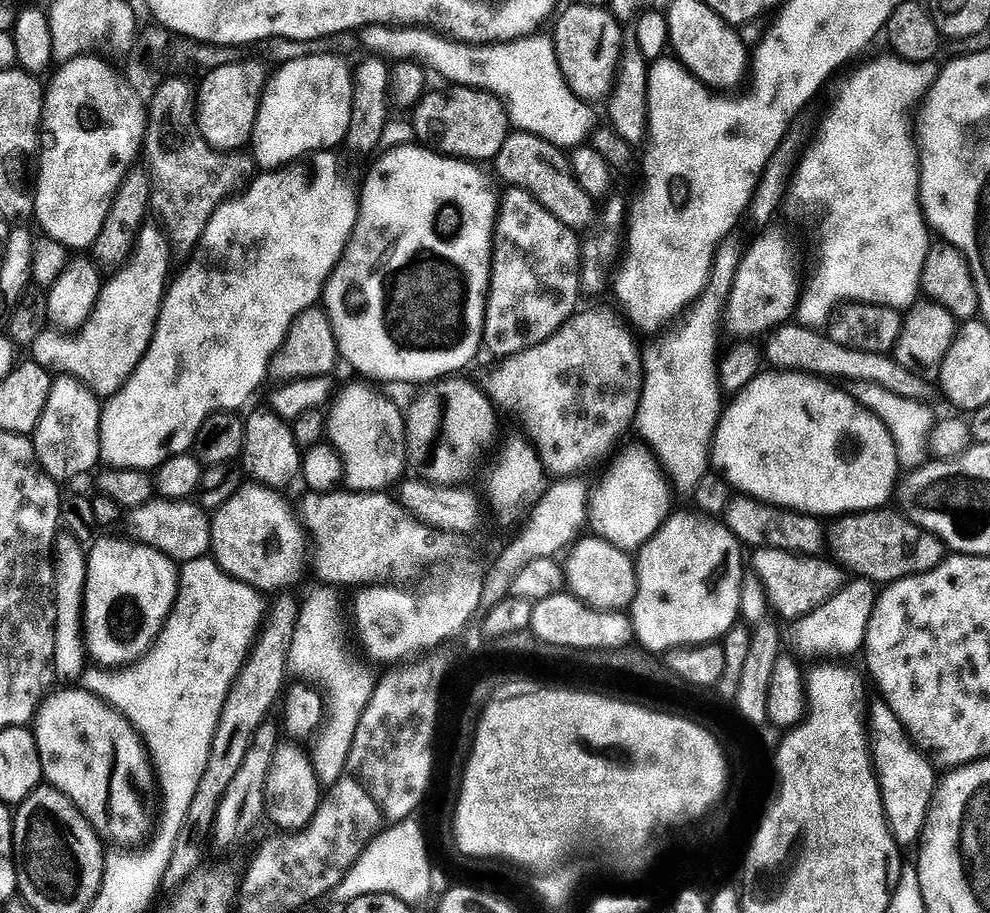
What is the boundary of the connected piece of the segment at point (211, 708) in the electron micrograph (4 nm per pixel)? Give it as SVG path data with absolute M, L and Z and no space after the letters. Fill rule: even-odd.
M215 559L187 561L178 572L176 604L158 637L162 646L154 646L153 656L148 661L145 659L139 666L109 675L112 677L104 684L108 691L107 703L132 723L132 727L144 741L155 779L166 782L166 786L178 786L166 790L180 790L180 786L188 790L190 782L198 782L198 766L207 766L208 759L204 756L204 748L212 748L214 742L214 736L210 736L210 730L216 730L212 722L220 720L218 708L224 708L222 698L227 698L230 694L232 683L248 661L248 654L252 651L266 619L266 604L260 600L263 600L261 593L223 572ZM130 674L146 674L148 678L144 680L148 682L142 682L140 686L136 682L130 684Z

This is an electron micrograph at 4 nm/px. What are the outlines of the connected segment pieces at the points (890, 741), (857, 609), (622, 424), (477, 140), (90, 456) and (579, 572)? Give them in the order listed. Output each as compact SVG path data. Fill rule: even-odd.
M880 706L872 720L870 716L870 724L874 729L874 763L880 777L884 815L888 817L892 839L897 845L912 844L915 840L917 843L928 827L930 809L938 791L938 775L928 761L931 759L913 744L902 722L898 722L896 715L887 706Z
M859 578L845 583L834 598L830 598L818 610L803 616L795 625L796 636L804 648L813 648L816 652L857 652L864 647L864 639L870 626L870 618L876 609L878 599L877 585L870 580Z
M577 311L576 315L568 319L567 322L559 328L546 342L542 342L533 348L527 348L525 352L519 352L517 356L509 356L503 361L504 363L504 392L508 392L508 396L512 396L512 400L516 400L516 405L520 407L523 415L528 415L528 425L526 431L534 441L540 459L543 460L545 469L549 473L553 472L556 478L572 478L575 477L586 464L591 460L596 460L599 456L604 455L610 448L616 444L616 439L623 434L629 427L633 427L636 413L640 409L641 388L644 385L644 361L640 348L636 345L632 338L633 333L629 327L625 326L612 314L608 312L584 312Z
M453 87L451 91L441 96L428 94L420 101L414 112L417 137L449 158L469 162L495 161L510 131L509 110L504 101L476 88Z
M62 374L53 381L46 410L32 435L40 465L53 480L65 482L82 476L101 463L101 414L99 397L80 380Z
M577 539L567 553L566 584L571 595L601 612L624 612L631 609L632 601L636 599L636 565L633 557L621 548L615 548L606 539L584 539Z

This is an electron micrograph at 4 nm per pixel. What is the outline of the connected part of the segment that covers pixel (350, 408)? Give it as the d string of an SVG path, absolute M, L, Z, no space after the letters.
M348 384L337 396L335 393L326 412L326 436L342 458L344 484L351 491L383 492L391 489L391 484L399 485L405 475L404 468L408 464L408 447L404 444L406 416L390 397L364 384Z

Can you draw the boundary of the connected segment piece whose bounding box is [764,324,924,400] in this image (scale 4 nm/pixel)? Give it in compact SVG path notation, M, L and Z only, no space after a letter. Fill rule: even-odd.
M804 324L780 325L777 329L769 333L767 337L767 344L764 345L764 358L765 361L771 363L769 364L773 369L781 371L798 371L805 372L811 376L819 376L821 379L827 380L839 380L842 378L848 380L847 382L868 382L870 384L876 384L880 387L884 387L890 393L894 393L900 397L911 398L911 399L921 399L921 395L924 390L923 380L917 373L910 372L906 370L897 361L887 356L866 354L864 351L850 351L849 348L841 346L840 343L834 343L829 335L824 335L818 333L817 329L808 327Z

